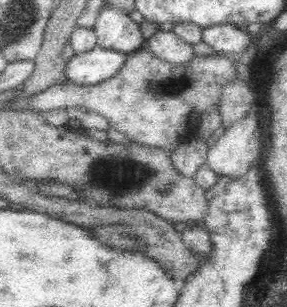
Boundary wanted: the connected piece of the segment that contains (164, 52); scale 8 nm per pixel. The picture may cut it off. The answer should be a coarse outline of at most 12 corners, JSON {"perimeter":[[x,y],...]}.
{"perimeter":[[159,32],[146,48],[173,66],[196,58],[193,44],[175,32]]}

